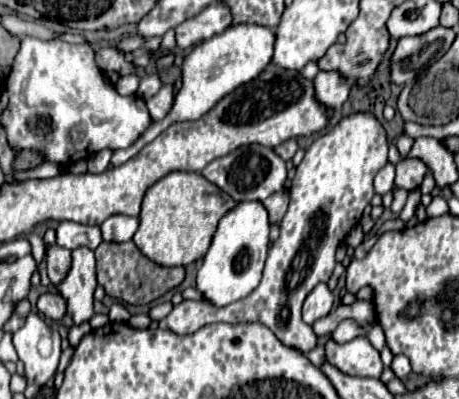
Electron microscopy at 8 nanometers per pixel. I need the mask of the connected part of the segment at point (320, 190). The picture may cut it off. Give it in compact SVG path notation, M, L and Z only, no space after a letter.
M353 112L341 118L305 150L297 166L297 174L289 186L289 210L281 220L279 238L269 248L259 286L249 296L225 308L213 308L209 300L183 300L159 322L159 328L175 334L193 334L213 322L259 322L285 346L299 348L301 352L313 350L317 336L311 326L301 320L301 304L319 282L329 280L335 268L337 244L341 244L349 230L361 220L363 208L375 196L373 178L387 164L387 146L387 132L371 112Z

